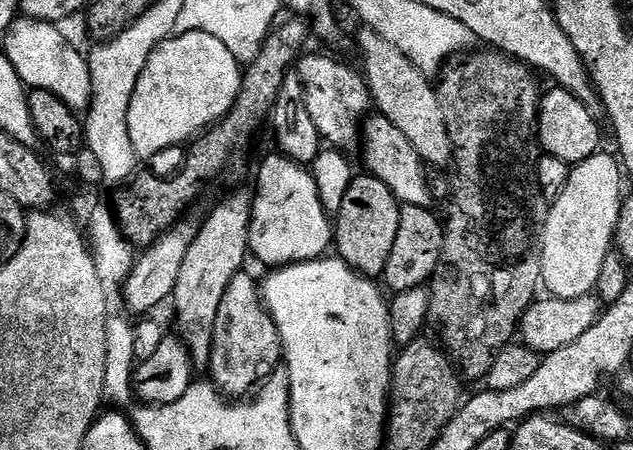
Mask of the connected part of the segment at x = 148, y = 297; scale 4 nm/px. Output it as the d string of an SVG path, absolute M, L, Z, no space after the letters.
M194 214L183 216L135 259L134 269L130 271L126 285L122 287L122 298L127 313L138 318L145 317L153 313L150 312L153 308L160 307L165 300L167 303L173 297L176 278L180 278L180 265L188 254L188 246L192 246L196 234L200 234L201 225L202 220L194 217Z

